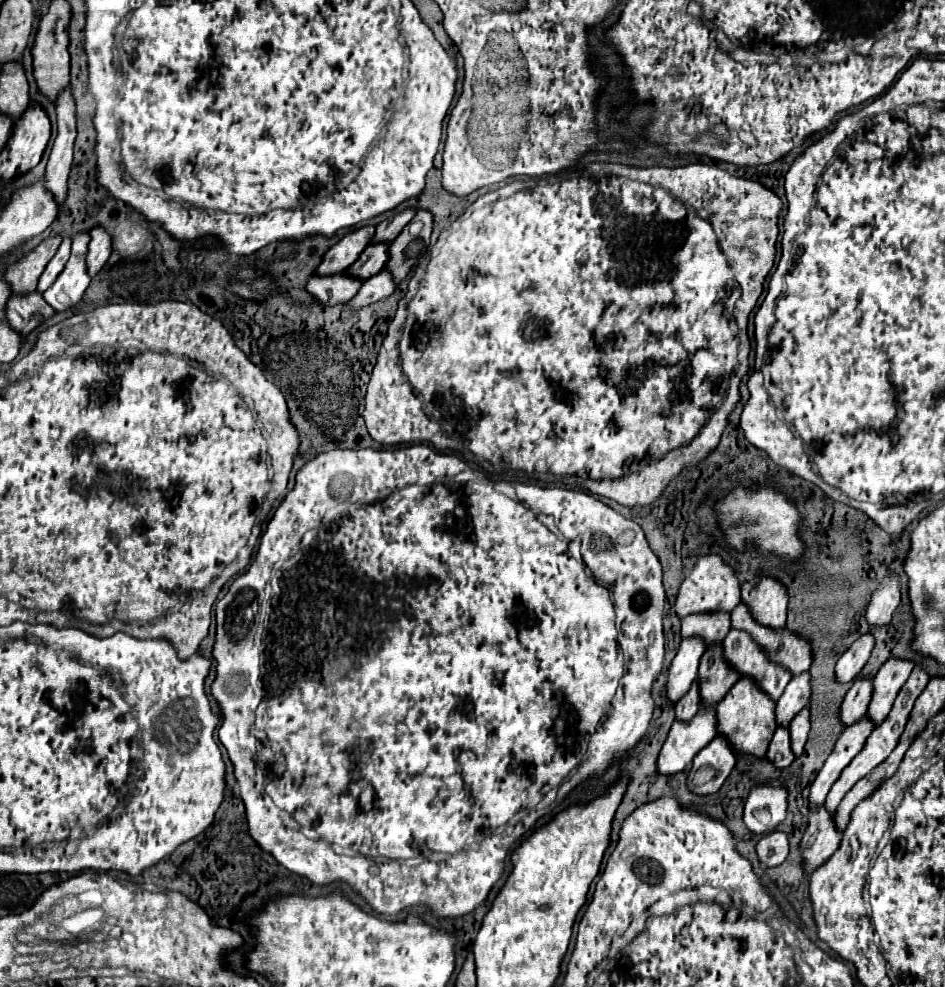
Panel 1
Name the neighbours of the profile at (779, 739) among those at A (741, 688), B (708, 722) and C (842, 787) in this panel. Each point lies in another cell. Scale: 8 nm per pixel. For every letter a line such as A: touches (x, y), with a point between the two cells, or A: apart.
A: touches (770, 741)
B: apart
C: apart

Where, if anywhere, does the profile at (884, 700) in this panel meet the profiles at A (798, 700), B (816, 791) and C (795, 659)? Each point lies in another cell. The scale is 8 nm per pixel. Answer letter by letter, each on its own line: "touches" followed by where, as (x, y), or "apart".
A: apart
B: touches (869, 721)
C: apart

